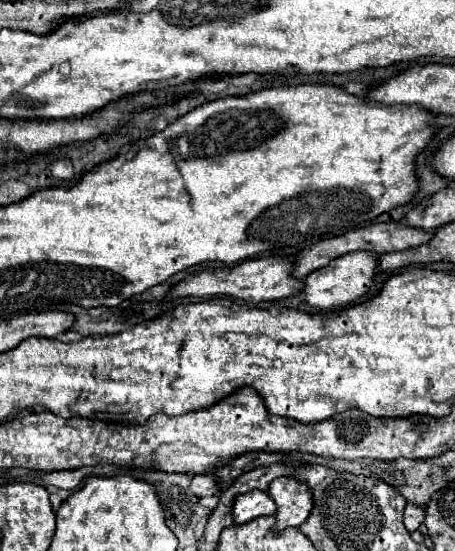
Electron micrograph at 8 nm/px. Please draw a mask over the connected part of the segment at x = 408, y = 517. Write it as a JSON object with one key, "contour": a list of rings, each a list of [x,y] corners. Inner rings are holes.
{"contour":[[[407,503],[405,513],[403,513],[403,523],[405,523],[407,531],[409,531],[409,533],[417,531],[419,525],[423,523],[423,519],[425,519],[425,511],[423,511],[423,507],[417,507],[417,505],[413,505],[413,503]]]}

